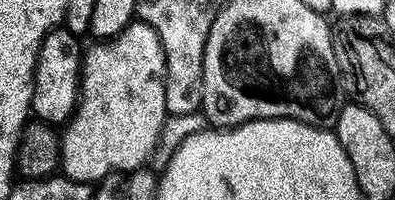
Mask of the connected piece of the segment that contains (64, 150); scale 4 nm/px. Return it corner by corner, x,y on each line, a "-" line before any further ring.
132,20
125,31
116,37
108,37
95,43
83,54
81,80
79,82
79,104
75,106
59,138
59,164
62,176
80,183
96,183
110,173
130,174
144,168
156,152
159,136
163,133
163,122
169,114
165,107
165,51
161,39
153,27
144,21

